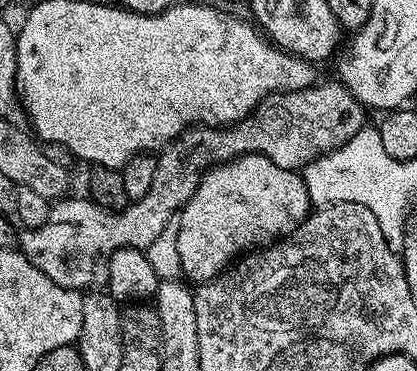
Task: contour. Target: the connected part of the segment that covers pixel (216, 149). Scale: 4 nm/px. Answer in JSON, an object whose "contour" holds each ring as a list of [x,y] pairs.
{"contour":[[[339,80],[301,91],[270,93],[244,120],[220,128],[191,127],[160,149],[154,182],[146,196],[132,201],[122,212],[107,212],[88,198],[65,198],[54,203],[53,217],[46,224],[22,236],[20,233],[20,251],[51,282],[64,288],[84,289],[89,286],[84,284],[92,282],[97,263],[101,259],[102,263],[118,248],[149,248],[193,197],[201,177],[210,168],[236,160],[238,156],[262,155],[280,169],[298,171],[318,156],[344,145],[364,127],[364,114],[364,107]]]}

